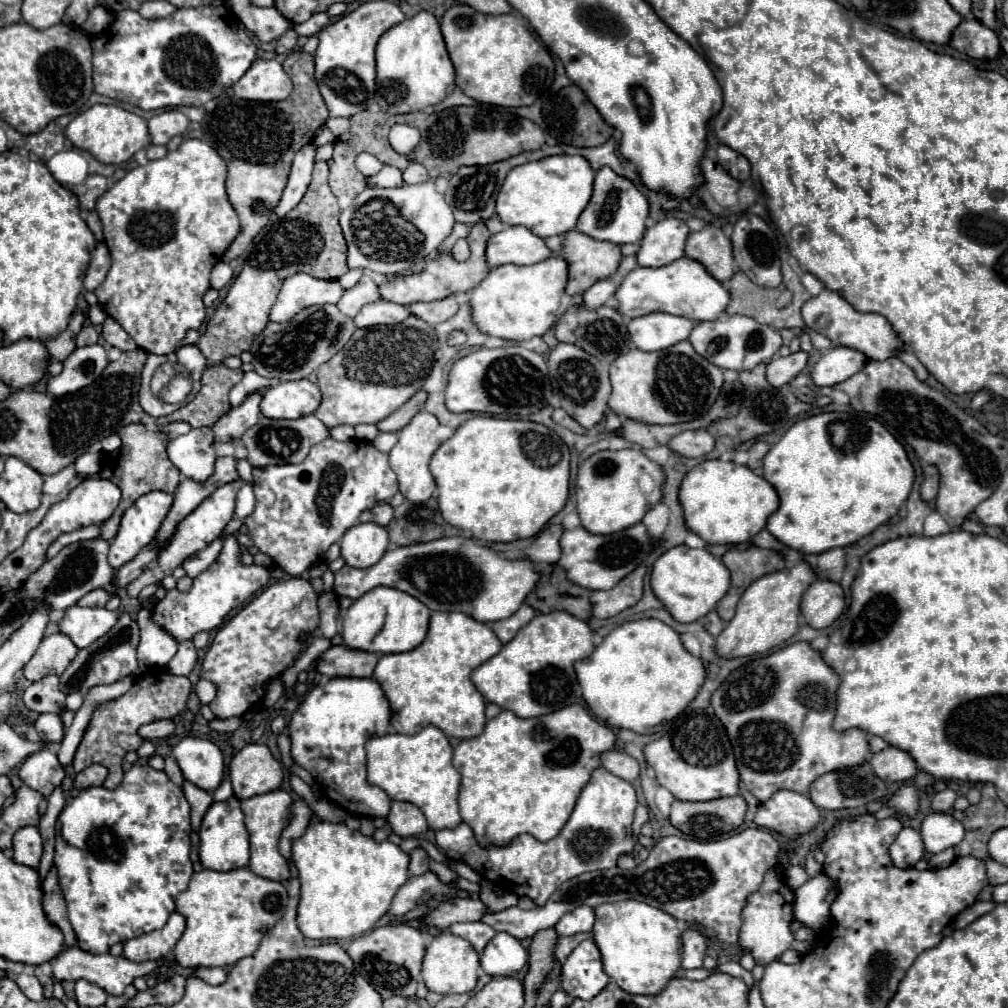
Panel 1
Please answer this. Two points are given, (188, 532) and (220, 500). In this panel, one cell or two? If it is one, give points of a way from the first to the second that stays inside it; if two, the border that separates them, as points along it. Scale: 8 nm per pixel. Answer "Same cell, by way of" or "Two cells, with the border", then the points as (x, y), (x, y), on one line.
Same cell, by way of (186, 530), (197, 518), (218, 513)

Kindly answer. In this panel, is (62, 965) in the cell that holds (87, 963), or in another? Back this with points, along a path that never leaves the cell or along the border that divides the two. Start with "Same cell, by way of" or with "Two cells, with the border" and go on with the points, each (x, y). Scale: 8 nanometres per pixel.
Same cell, by way of (84, 960)

